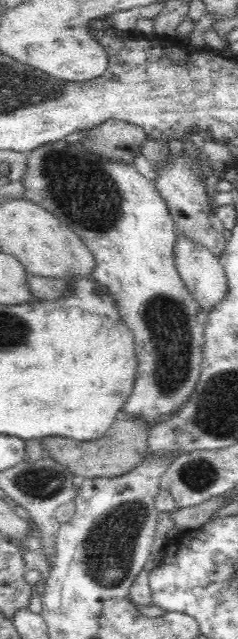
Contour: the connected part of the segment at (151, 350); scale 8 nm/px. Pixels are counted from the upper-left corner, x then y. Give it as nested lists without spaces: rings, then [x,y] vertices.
[[[63,138],[54,143],[40,145],[40,147],[33,151],[25,152],[24,155],[27,162],[27,170],[22,179],[25,199],[51,212],[57,219],[60,219],[63,224],[71,227],[78,234],[78,237],[87,245],[87,248],[93,253],[96,262],[92,278],[100,286],[108,288],[108,292],[112,294],[112,298],[114,298],[114,302],[116,302],[120,320],[122,320],[122,322],[130,328],[130,332],[134,334],[134,339],[136,339],[136,341],[134,341],[134,352],[136,352],[138,367],[136,367],[136,377],[134,379],[132,393],[130,397],[126,399],[126,403],[122,405],[122,411],[144,422],[146,429],[149,430],[149,427],[154,422],[166,421],[166,419],[174,417],[174,415],[182,409],[183,405],[188,401],[188,398],[193,394],[194,388],[198,383],[204,359],[203,351],[205,348],[207,312],[194,300],[194,296],[192,296],[188,288],[186,288],[186,285],[182,282],[176,265],[174,264],[174,246],[176,245],[177,238],[174,220],[172,220],[170,212],[168,212],[168,207],[164,199],[158,194],[156,186],[146,179],[146,177],[143,177],[133,165],[125,165],[120,161],[111,161],[110,159],[98,157],[95,153],[90,152],[87,147],[84,147],[82,140],[68,143],[68,141],[65,141]]]

